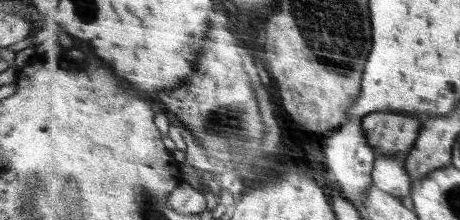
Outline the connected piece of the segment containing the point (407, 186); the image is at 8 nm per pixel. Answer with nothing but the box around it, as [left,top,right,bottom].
[374,152,414,200]

